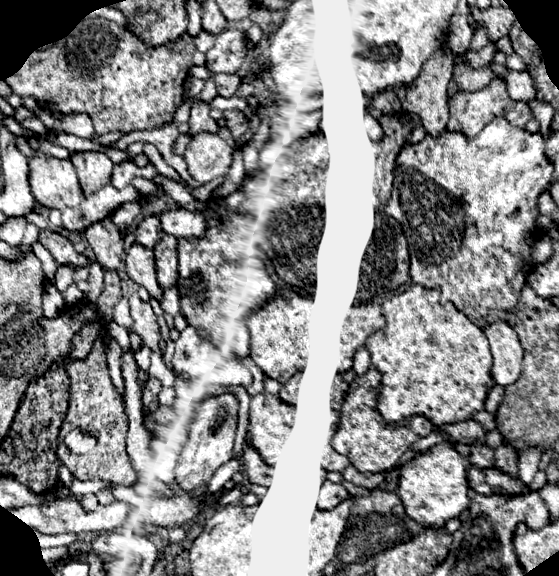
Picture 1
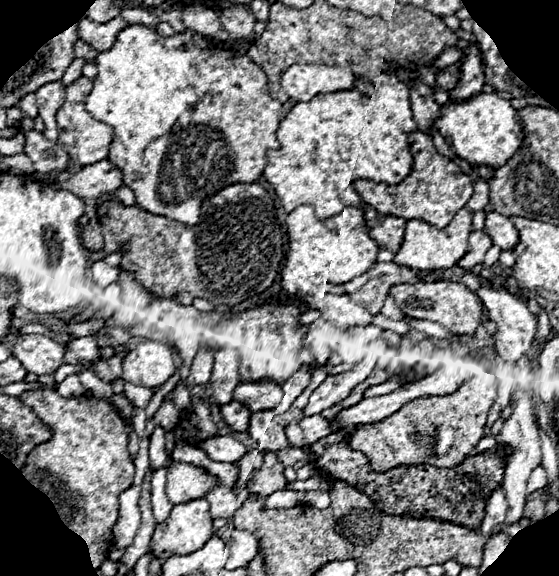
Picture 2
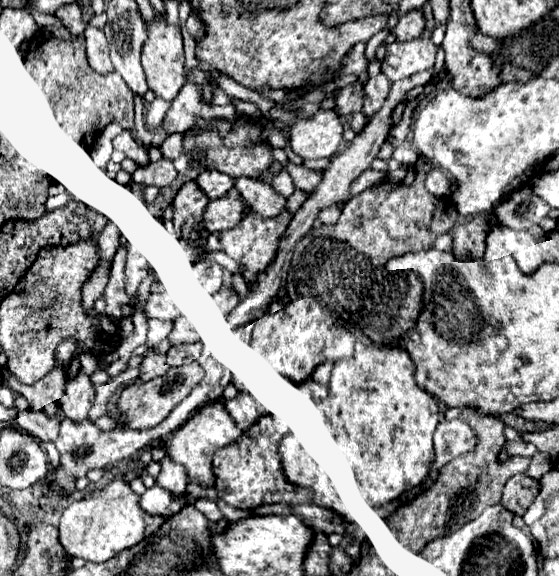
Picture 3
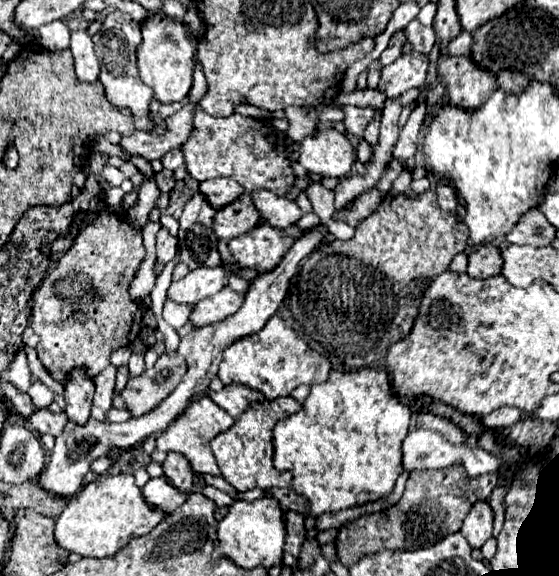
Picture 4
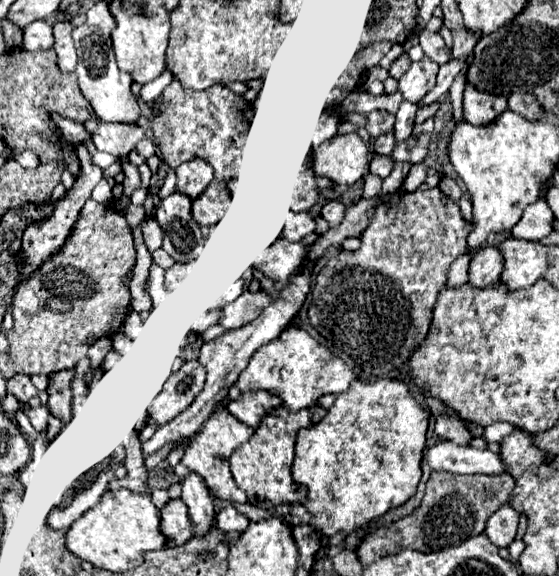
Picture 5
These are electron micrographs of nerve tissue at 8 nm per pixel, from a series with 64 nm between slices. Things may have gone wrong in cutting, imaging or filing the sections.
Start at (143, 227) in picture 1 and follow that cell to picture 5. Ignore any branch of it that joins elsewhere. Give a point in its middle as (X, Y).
(193, 177)

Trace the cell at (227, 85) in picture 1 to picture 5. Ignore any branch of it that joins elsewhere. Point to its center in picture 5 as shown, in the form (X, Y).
(385, 145)

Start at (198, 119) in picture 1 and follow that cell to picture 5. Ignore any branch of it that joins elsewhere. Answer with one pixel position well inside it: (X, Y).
(377, 122)

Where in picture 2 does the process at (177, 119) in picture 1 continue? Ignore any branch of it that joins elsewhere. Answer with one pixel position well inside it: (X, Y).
(99, 388)

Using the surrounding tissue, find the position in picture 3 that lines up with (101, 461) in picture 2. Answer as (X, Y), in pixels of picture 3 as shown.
(270, 52)

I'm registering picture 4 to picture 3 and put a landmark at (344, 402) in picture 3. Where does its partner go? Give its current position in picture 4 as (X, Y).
(316, 418)

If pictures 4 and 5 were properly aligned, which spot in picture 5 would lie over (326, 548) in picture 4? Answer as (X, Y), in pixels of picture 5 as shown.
(344, 560)

